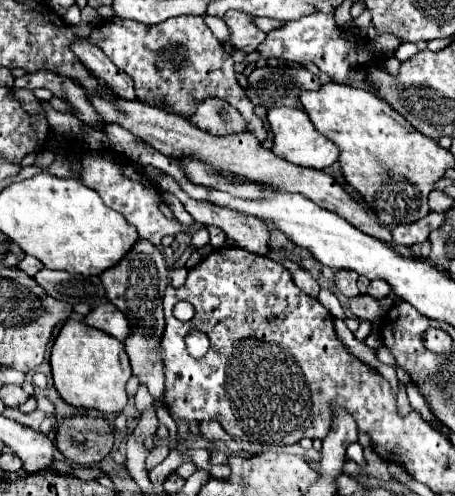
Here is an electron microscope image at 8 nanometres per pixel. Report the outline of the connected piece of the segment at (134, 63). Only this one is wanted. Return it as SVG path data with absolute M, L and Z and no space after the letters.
M176 16L172 20L156 24L154 28L134 24L132 20L108 18L102 22L102 26L92 30L90 38L106 52L106 56L110 56L110 60L120 70L128 72L128 76L136 80L136 92L138 96L142 96L142 100L150 100L148 104L164 108L160 100L166 100L166 106L174 114L188 116L190 112L194 112L196 100L202 100L206 96L224 98L242 112L248 122L248 132L254 132L260 142L266 140L262 120L254 114L254 104L238 84L234 60L204 24L204 16Z

